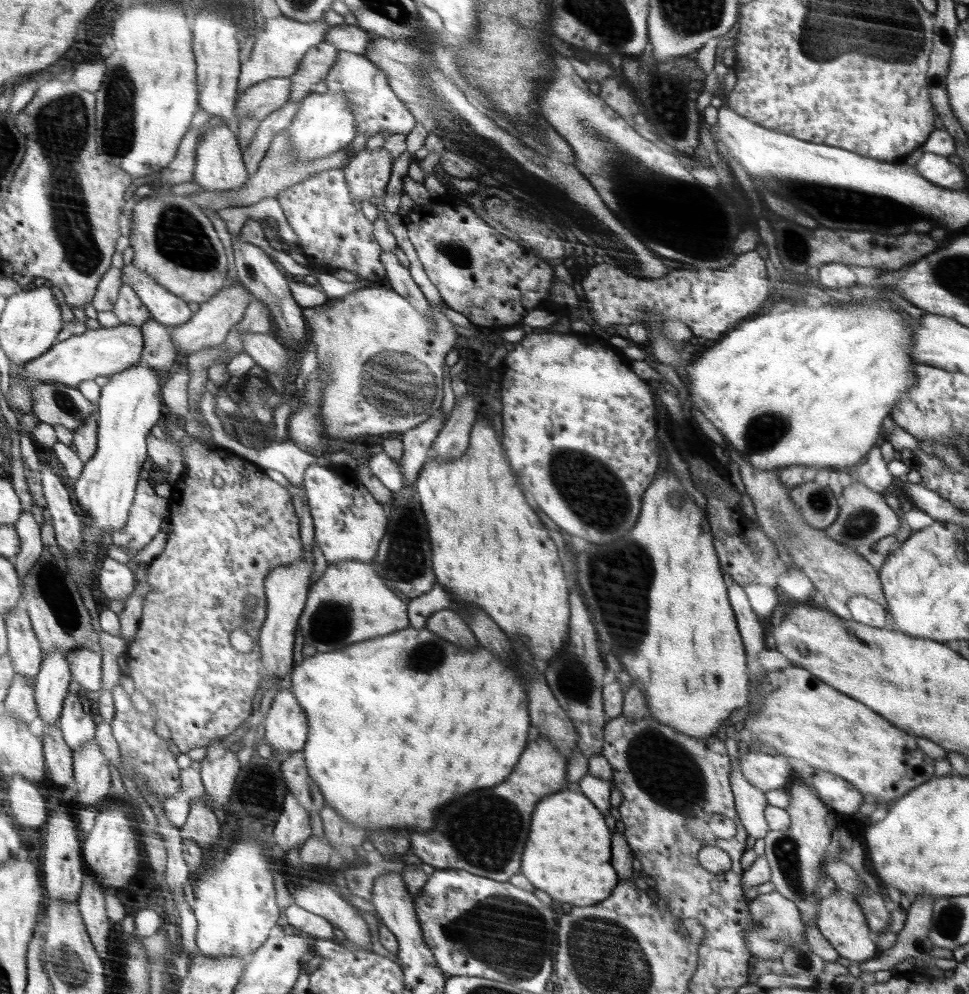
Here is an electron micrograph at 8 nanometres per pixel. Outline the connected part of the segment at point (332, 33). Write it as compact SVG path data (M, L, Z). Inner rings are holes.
M344 23L331 26L322 41L336 45L341 51L365 55L364 52L368 50L368 46L372 42L372 33L358 26Z

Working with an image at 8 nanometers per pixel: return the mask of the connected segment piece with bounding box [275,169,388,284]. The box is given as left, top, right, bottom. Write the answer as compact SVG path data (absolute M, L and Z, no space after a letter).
M343 169L314 173L304 182L280 191L275 198L314 268L328 274L348 270L372 283L386 284L388 272L381 262L380 245L372 236L372 222L362 214L360 201L353 197Z

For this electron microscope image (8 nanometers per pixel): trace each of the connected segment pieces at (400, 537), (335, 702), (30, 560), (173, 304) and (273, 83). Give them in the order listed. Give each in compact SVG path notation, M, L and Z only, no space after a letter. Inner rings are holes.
M405 485L394 493L390 503L390 514L386 533L382 538L379 551L372 559L376 571L385 580L390 589L398 589L412 600L428 593L436 584L436 575L432 570L432 543L429 537L429 524L426 522L420 499L415 487Z
M408 626L405 629L388 633L386 636L372 638L370 642L358 642L358 646L348 646L344 650L334 650L326 654L315 654L306 658L299 665L293 667L291 674L291 690L296 696L298 703L305 707L309 717L309 738L305 748L302 750L308 775L317 782L320 793L324 797L324 803L334 807L348 821L364 827L370 833L378 828L412 828L412 830L426 830L434 824L434 808L444 804L450 798L468 794L470 788L484 788L484 786L496 786L506 776L510 776L512 768L516 768L520 760L520 754L525 752L528 742L528 730L530 730L530 719L528 716L528 692L524 684L524 678L514 668L506 668L506 664L498 662L498 658L488 652L486 648L476 650L460 650L460 647L452 646L453 643L434 634L433 631L424 628ZM454 650L460 650L458 658L468 660L452 660Z
M31 510L22 511L22 517L18 519L17 529L22 538L23 544L21 554L16 557L15 565L22 577L22 583L26 588L26 575L32 571L32 567L42 559L44 553L44 538L42 538L42 526L38 524L34 512Z
M134 262L123 267L124 282L130 284L141 295L146 308L153 312L158 321L177 327L188 323L195 317L188 301L168 289L146 270L140 269Z
M276 77L254 84L242 92L238 98L237 113L234 118L252 116L258 121L264 120L270 113L289 102L290 79Z

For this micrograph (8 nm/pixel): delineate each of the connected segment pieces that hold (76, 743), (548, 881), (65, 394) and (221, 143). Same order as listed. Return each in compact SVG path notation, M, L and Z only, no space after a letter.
M72 689L65 701L65 709L60 722L64 737L74 752L96 738L99 720L97 711L86 712L86 706L82 704L75 689Z
M566 788L546 797L534 812L534 830L530 830L526 858L521 858L521 874L552 898L586 907L608 898L618 884L610 860L610 828L601 810L580 790Z
M62 381L40 383L33 388L33 414L40 422L66 426L72 432L80 430L97 413L98 402L90 401L79 390Z
M216 125L208 129L198 147L198 164L195 181L208 191L230 192L240 189L249 180L248 170L244 170L242 152L234 138L235 130L228 125Z

